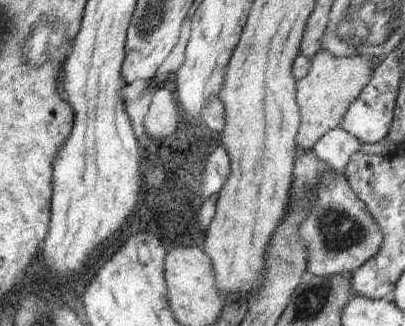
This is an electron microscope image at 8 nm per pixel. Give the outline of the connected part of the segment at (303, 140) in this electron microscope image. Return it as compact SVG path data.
M320 49L309 60L307 75L294 85L294 100L300 113L300 124L295 136L298 151L311 150L319 137L341 123L343 114L371 77L368 58L362 55L332 56Z

